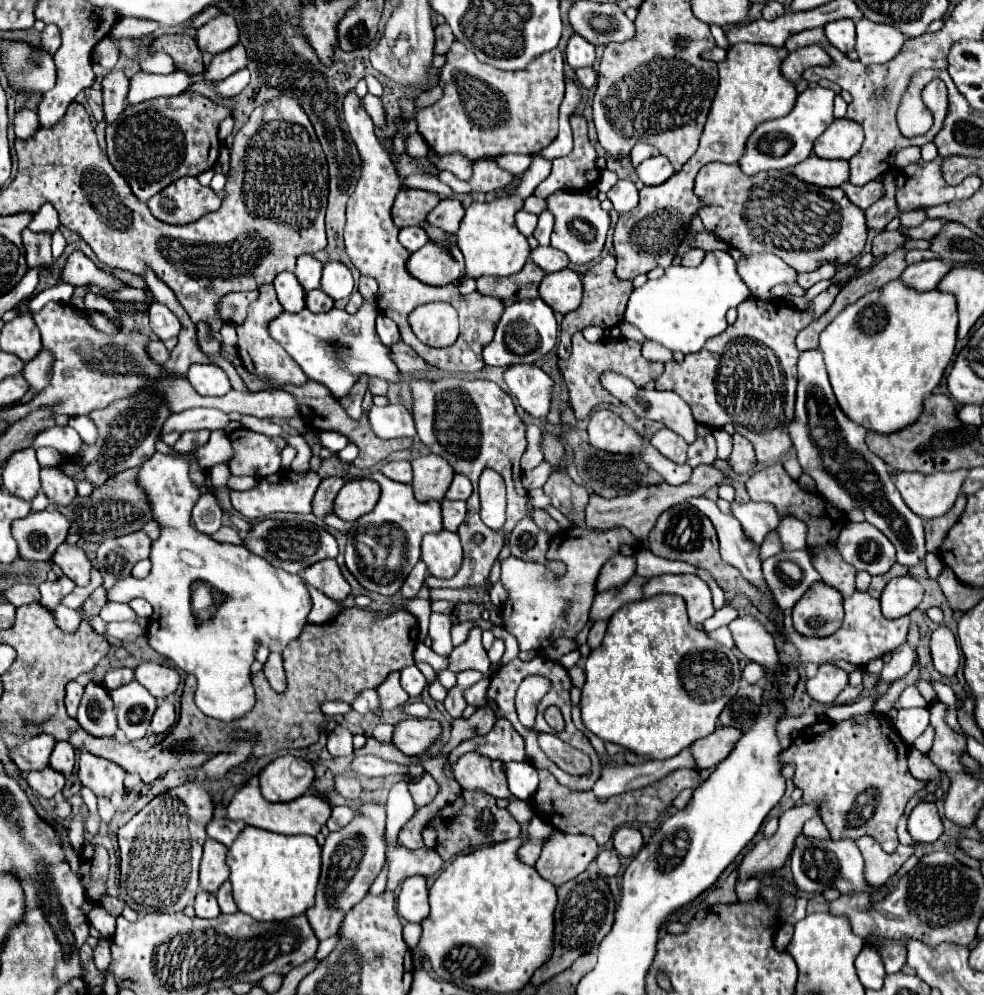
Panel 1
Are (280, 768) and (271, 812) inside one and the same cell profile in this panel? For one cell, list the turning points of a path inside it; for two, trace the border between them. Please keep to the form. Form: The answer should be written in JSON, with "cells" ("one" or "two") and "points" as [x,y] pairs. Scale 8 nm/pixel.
{"cells":"two","points":[[258,775],[261,793],[267,801],[288,803],[309,792]]}

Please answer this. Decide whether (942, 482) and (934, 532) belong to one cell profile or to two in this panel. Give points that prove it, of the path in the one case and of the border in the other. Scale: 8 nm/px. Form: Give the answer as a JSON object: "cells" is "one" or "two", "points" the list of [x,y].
{"cells":"two","points":[[924,520],[945,515],[955,504],[957,497],[962,494]]}

